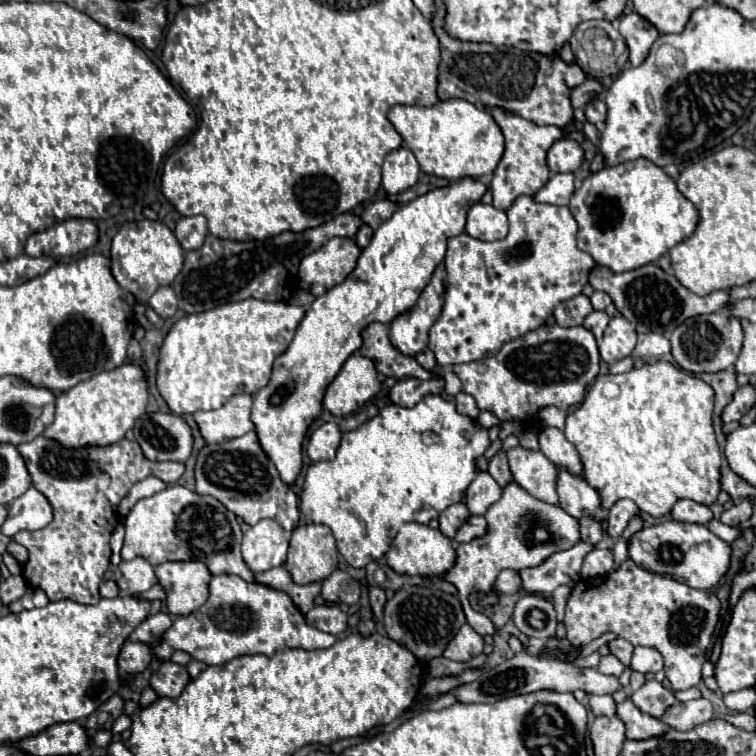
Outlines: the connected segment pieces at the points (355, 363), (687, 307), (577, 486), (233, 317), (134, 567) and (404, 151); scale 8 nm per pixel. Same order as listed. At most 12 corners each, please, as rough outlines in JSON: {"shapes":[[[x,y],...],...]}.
{"shapes":[[[354,352],[322,406],[342,418],[378,394],[372,360]],[[658,264],[622,274],[594,266],[590,284],[636,332],[670,334],[726,310],[728,290],[696,296]],[[558,470],[560,506],[576,518],[608,518],[588,482]],[[246,298],[174,322],[174,414],[270,382],[304,308]],[[144,558],[120,562],[116,584],[122,594],[142,594],[158,578]],[[408,148],[384,158],[382,186],[400,194],[416,184],[420,166]]]}

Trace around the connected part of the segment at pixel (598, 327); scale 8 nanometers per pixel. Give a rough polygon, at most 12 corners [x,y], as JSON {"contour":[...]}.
{"contour":[[592,312],[584,328],[602,338],[610,318],[606,312]]}

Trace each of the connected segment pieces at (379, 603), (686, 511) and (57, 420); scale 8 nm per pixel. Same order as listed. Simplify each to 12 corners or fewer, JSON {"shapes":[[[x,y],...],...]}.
{"shapes":[[[370,586],[370,606],[376,618],[382,618],[386,592]],[[678,500],[672,518],[708,524],[712,510],[694,500]],[[138,364],[100,372],[56,400],[46,438],[108,446],[146,412]]]}

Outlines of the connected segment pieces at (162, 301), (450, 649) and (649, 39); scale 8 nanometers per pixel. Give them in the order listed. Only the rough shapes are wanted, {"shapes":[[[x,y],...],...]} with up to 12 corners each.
{"shapes":[[[160,286],[148,304],[162,318],[178,310],[170,286]],[[470,624],[458,630],[444,656],[468,662],[482,654],[484,638]],[[636,12],[620,18],[632,66],[644,62],[658,30]]]}

